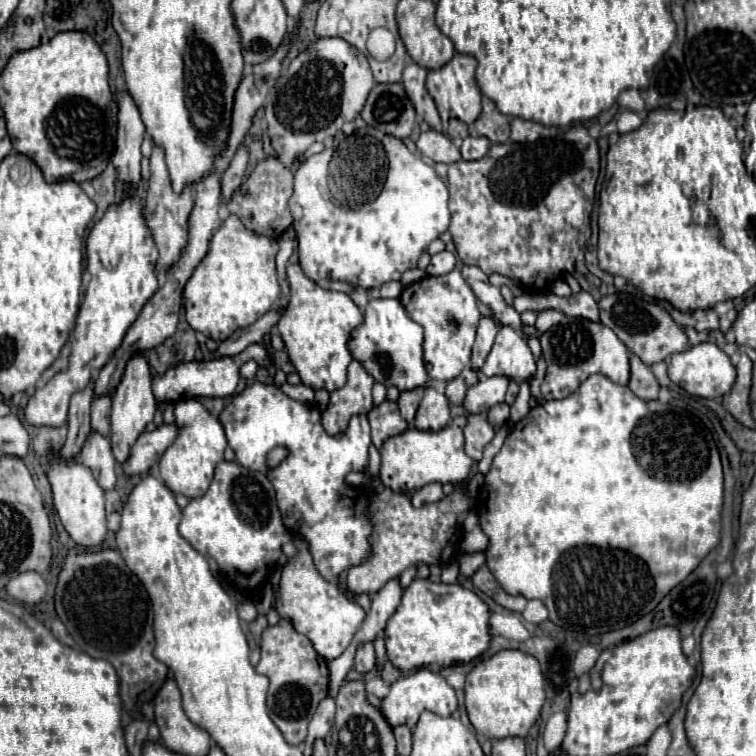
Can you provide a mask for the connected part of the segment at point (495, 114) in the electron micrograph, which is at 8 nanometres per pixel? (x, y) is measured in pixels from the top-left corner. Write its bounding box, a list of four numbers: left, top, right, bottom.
[469,96,509,144]

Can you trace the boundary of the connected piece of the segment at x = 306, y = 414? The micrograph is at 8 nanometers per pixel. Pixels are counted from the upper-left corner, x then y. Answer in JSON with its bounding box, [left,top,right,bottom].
[219,382,373,584]

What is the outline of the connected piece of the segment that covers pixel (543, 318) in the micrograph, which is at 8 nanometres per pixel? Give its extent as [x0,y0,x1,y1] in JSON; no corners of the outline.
[535,310,563,332]

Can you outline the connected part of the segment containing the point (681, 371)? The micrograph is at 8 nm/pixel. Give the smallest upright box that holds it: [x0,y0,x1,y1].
[669,342,737,398]

